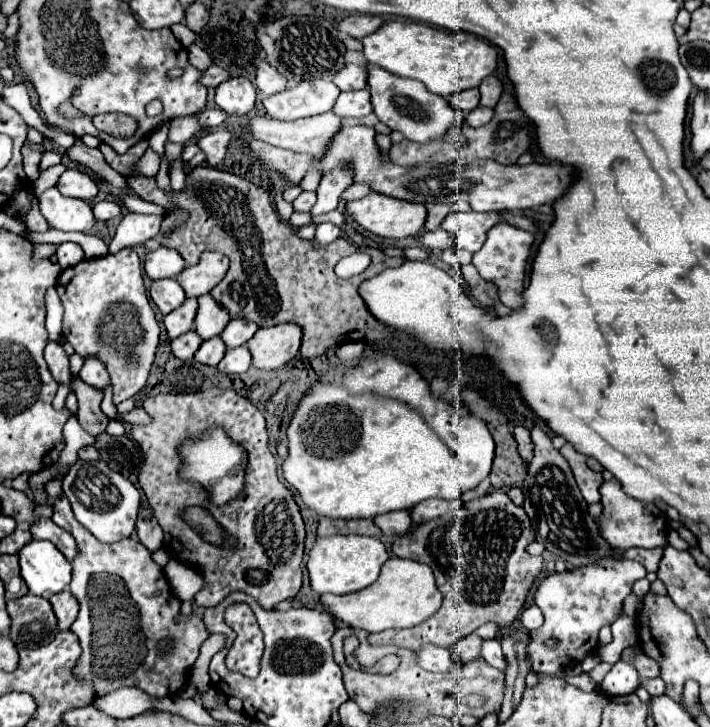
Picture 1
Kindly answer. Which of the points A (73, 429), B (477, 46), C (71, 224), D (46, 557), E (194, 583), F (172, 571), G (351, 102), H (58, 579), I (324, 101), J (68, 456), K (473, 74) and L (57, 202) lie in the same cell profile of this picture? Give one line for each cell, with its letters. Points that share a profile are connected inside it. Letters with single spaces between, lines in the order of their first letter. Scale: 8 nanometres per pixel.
A J
B K
C L
D H
E F
G
I

